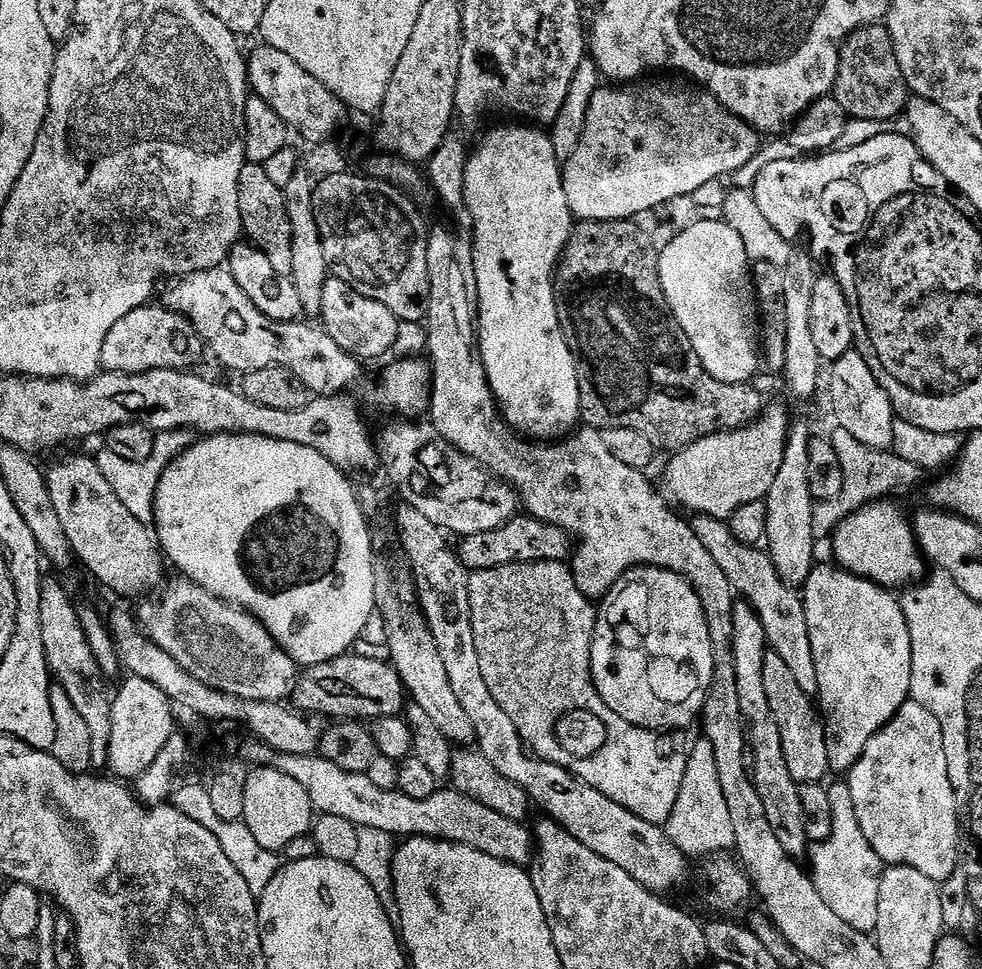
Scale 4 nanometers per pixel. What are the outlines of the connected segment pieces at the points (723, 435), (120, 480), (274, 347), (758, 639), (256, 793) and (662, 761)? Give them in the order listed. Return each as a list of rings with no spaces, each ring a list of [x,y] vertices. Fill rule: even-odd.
[[[780,404],[773,408],[771,405],[765,407],[753,424],[733,432],[713,432],[675,453],[664,472],[663,491],[667,499],[685,513],[713,516],[715,520],[723,521],[727,521],[734,510],[746,506],[746,502],[764,500],[782,467],[789,427],[787,410]]]
[[[186,428],[157,432],[155,437],[154,454],[150,454],[150,458],[146,458],[146,462],[126,462],[126,458],[121,458],[119,454],[107,450],[101,450],[94,456],[98,470],[102,470],[102,478],[106,478],[106,482],[110,482],[110,490],[114,490],[114,494],[118,494],[122,506],[126,506],[126,510],[130,510],[130,514],[134,514],[134,518],[138,518],[138,522],[146,525],[151,525],[156,518],[156,491],[162,474],[198,439],[197,433]]]
[[[221,266],[205,272],[195,272],[177,279],[173,284],[176,285],[165,294],[162,300],[163,307],[171,312],[182,314],[188,319],[204,340],[210,356],[213,356],[222,367],[229,368],[232,372],[243,374],[267,368],[285,368],[306,385],[313,397],[338,396],[347,393],[348,387],[360,376],[361,361],[357,360],[352,353],[342,350],[342,346],[338,346],[338,342],[334,342],[334,338],[330,338],[330,334],[325,332],[323,327],[316,325],[315,328],[312,325],[315,323],[295,320],[278,322],[262,314],[262,310],[258,310],[258,306],[254,306],[254,302],[246,298],[242,286],[234,282],[234,274],[228,271],[227,267]]]
[[[737,602],[734,606],[734,642],[732,653],[734,654],[734,674],[738,674],[738,699],[742,705],[746,731],[748,734],[748,746],[750,749],[750,775],[754,786],[758,790],[758,798],[762,798],[762,806],[766,809],[766,819],[770,821],[770,827],[778,842],[786,854],[797,858],[804,858],[809,855],[810,841],[806,834],[806,816],[800,798],[800,785],[790,778],[790,770],[786,767],[786,754],[782,754],[782,734],[778,734],[778,722],[772,720],[770,710],[770,698],[766,698],[765,683],[762,682],[762,666],[766,660],[766,654],[770,651],[766,630],[762,628],[762,622],[756,611],[748,604]]]
[[[256,766],[249,776],[243,777],[246,794],[246,810],[242,823],[254,834],[258,846],[277,854],[283,853],[284,847],[294,838],[309,835],[314,823],[314,809],[310,794],[302,790],[299,782],[294,782],[290,774],[267,766]]]
[[[558,561],[507,564],[506,566],[471,573],[468,577],[468,589],[470,590],[470,614],[474,618],[474,646],[478,646],[478,658],[482,662],[482,678],[486,678],[486,686],[490,689],[490,694],[494,694],[494,702],[498,702],[498,706],[502,706],[502,710],[506,710],[506,715],[514,722],[514,730],[518,730],[518,734],[523,738],[525,748],[541,760],[549,760],[558,766],[567,768],[579,780],[592,784],[594,790],[598,790],[602,794],[606,794],[606,798],[618,802],[618,806],[626,806],[626,810],[630,810],[630,814],[638,814],[638,818],[642,818],[651,824],[667,825],[670,814],[674,810],[674,802],[678,802],[678,790],[682,790],[682,778],[686,778],[689,745],[687,743],[684,745],[684,740],[680,737],[683,735],[673,734],[672,732],[651,732],[648,728],[634,726],[630,722],[618,718],[618,714],[614,714],[614,710],[610,710],[610,706],[606,706],[606,702],[602,702],[602,698],[592,681],[592,639],[596,629],[598,608],[590,597],[582,594],[582,590],[578,590],[578,584],[572,576],[571,567],[567,563]],[[570,710],[590,710],[590,714],[598,714],[598,718],[604,723],[605,738],[602,750],[598,750],[585,760],[579,760],[570,754],[566,754],[566,750],[562,750],[562,746],[558,746],[556,741],[556,723],[566,714],[570,714]]]

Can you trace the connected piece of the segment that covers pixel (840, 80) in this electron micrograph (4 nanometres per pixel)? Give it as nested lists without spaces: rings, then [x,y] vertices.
[[[883,23],[867,24],[865,28],[859,28],[848,35],[848,40],[840,47],[840,65],[834,95],[842,110],[846,110],[849,117],[855,119],[893,120],[907,109],[910,99],[908,83],[904,81],[902,66],[898,66],[892,36]]]

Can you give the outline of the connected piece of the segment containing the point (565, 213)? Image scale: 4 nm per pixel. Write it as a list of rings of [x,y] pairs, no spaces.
[[[524,122],[501,124],[501,128],[492,128],[485,134],[466,166],[464,207],[467,215],[472,215],[470,239],[474,274],[478,278],[480,357],[509,428],[536,442],[555,442],[567,437],[581,423],[576,357],[560,329],[554,283],[556,266],[572,236],[574,217],[566,202],[562,161],[554,154],[551,135]]]

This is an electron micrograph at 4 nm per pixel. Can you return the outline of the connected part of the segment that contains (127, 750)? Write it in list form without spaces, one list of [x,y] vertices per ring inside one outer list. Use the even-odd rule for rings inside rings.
[[[128,676],[125,681],[117,692],[115,689],[112,696],[108,768],[113,777],[132,782],[154,763],[162,746],[166,746],[166,742],[172,737],[174,705],[166,698],[166,694],[162,694],[162,690],[158,690],[158,686],[146,682],[146,678]]]

